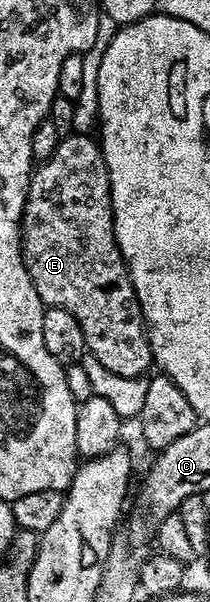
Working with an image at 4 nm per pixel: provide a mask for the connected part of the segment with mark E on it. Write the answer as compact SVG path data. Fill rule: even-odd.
M69 134L61 137L58 148L44 162L39 163L32 171L32 177L28 179L28 195L24 205L24 217L20 220L20 249L24 253L24 263L30 272L30 280L34 280L34 288L38 288L38 296L44 301L45 307L65 309L74 316L82 328L82 336L85 337L87 353L92 354L112 374L118 376L130 376L138 378L149 373L148 366L153 365L152 349L148 347L148 336L144 328L144 317L138 304L138 296L132 287L132 281L128 275L128 265L124 262L122 252L116 243L116 233L112 223L112 193L110 192L110 180L104 154L100 150L99 141L95 137L86 134Z

